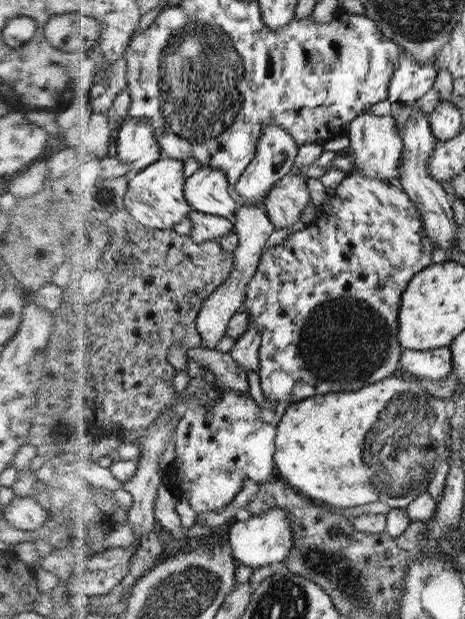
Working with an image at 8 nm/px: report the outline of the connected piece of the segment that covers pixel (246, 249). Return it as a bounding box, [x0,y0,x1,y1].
[198,207,277,349]

